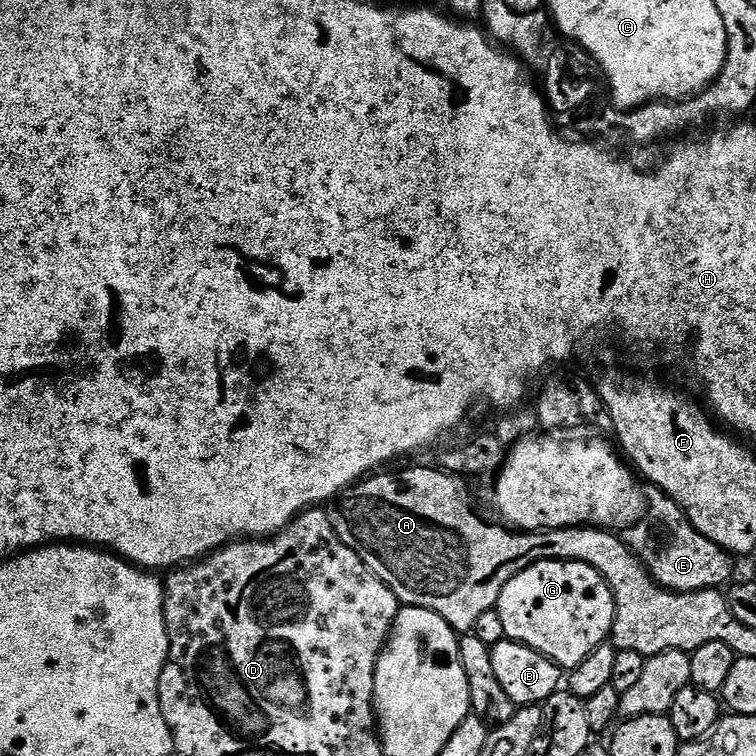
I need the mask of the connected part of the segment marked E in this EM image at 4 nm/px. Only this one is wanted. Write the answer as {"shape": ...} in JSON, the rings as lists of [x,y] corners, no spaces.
{"shape":[[[649,487],[647,489],[646,512],[647,515],[649,512],[654,519],[660,520],[661,526],[664,527],[664,536],[668,541],[659,548],[656,544],[647,544],[646,541],[632,536],[627,537],[626,543],[639,556],[640,561],[643,562],[659,587],[673,594],[683,594],[720,590],[733,583],[732,575],[736,572],[735,562],[737,563],[733,553],[710,542],[710,538],[698,534],[690,518],[686,518],[683,510],[666,496],[661,488]]]}

